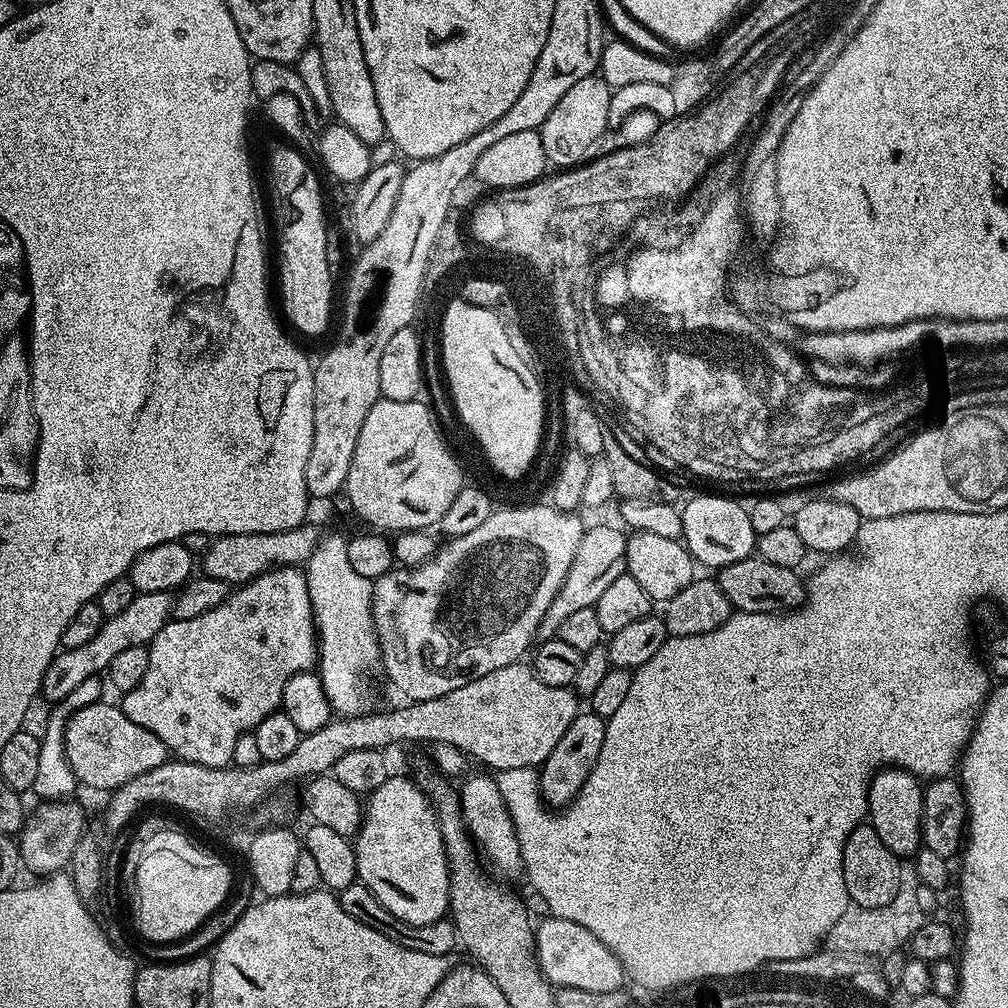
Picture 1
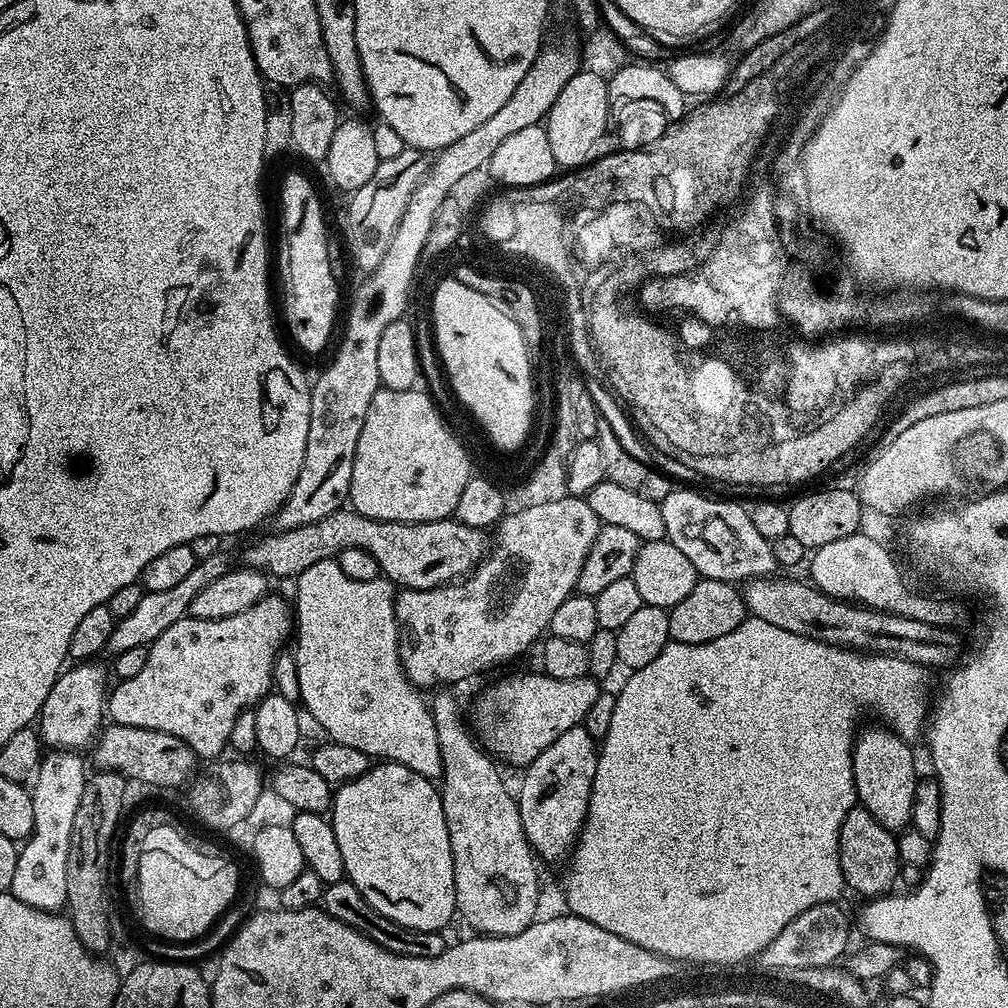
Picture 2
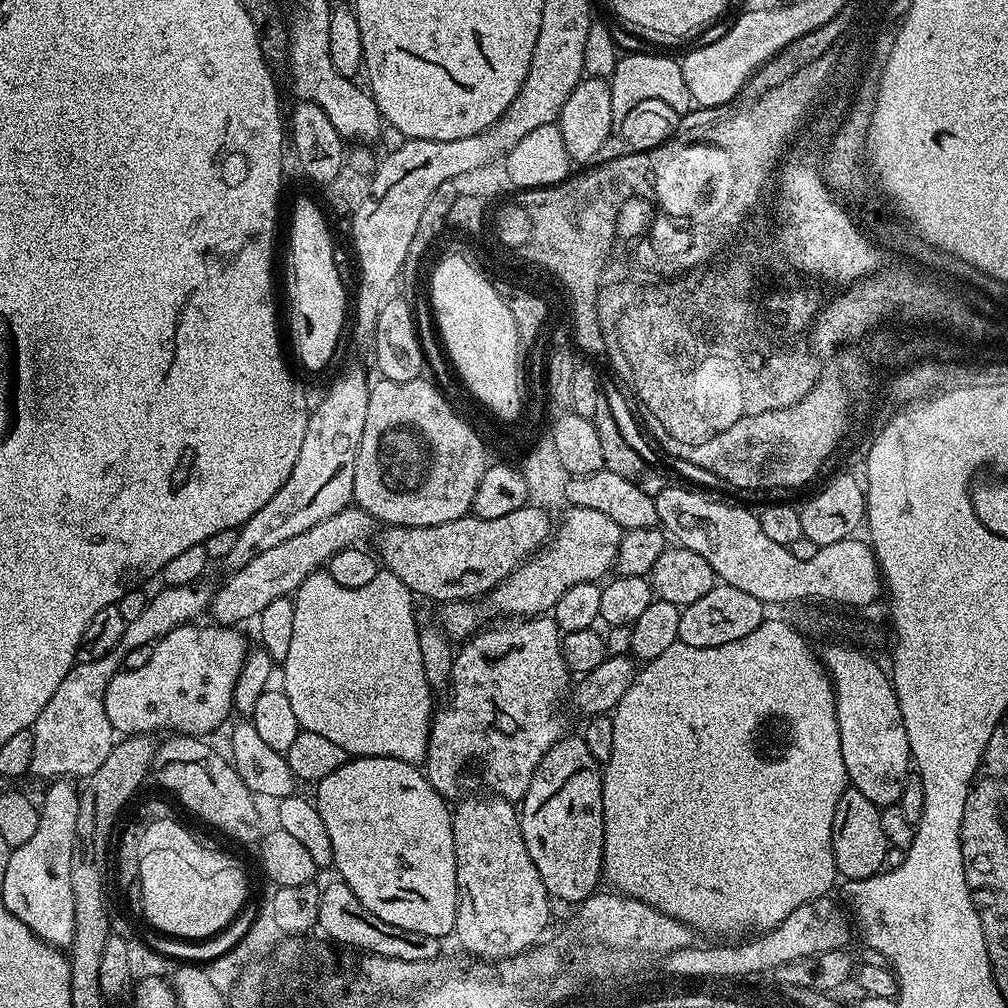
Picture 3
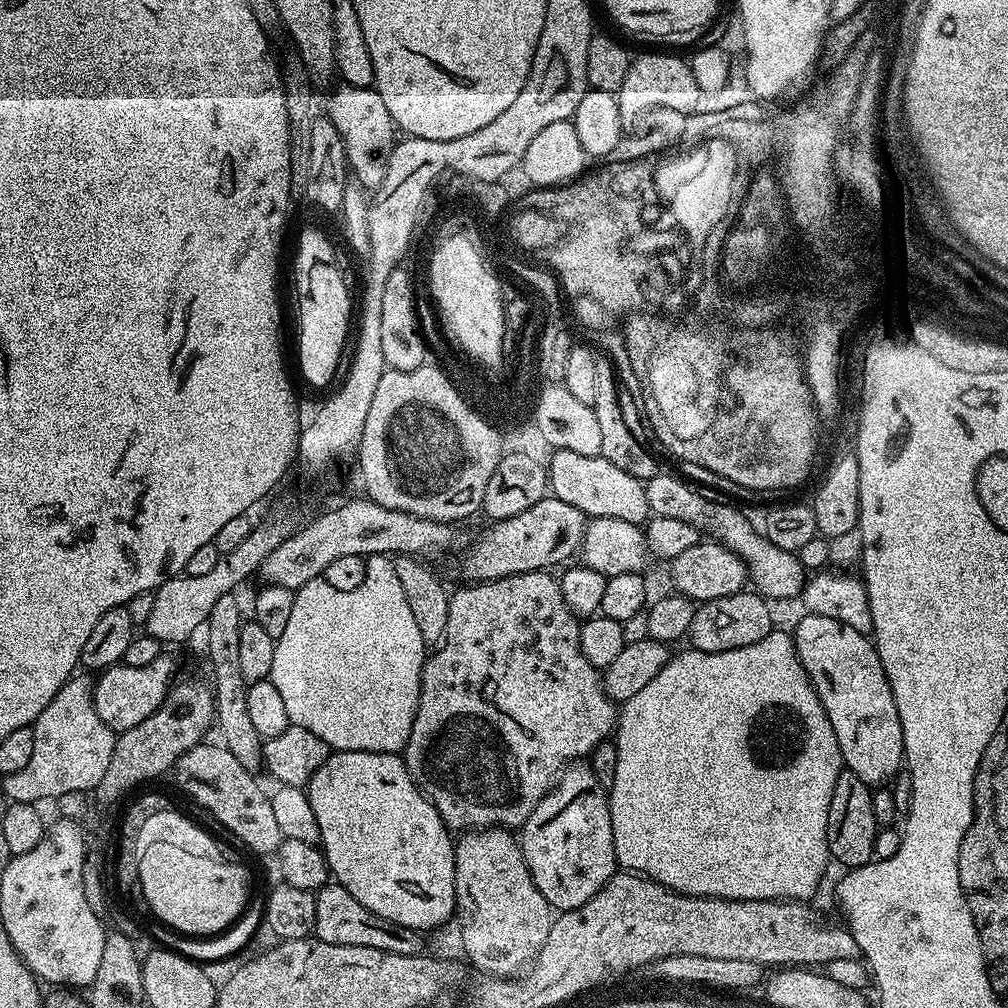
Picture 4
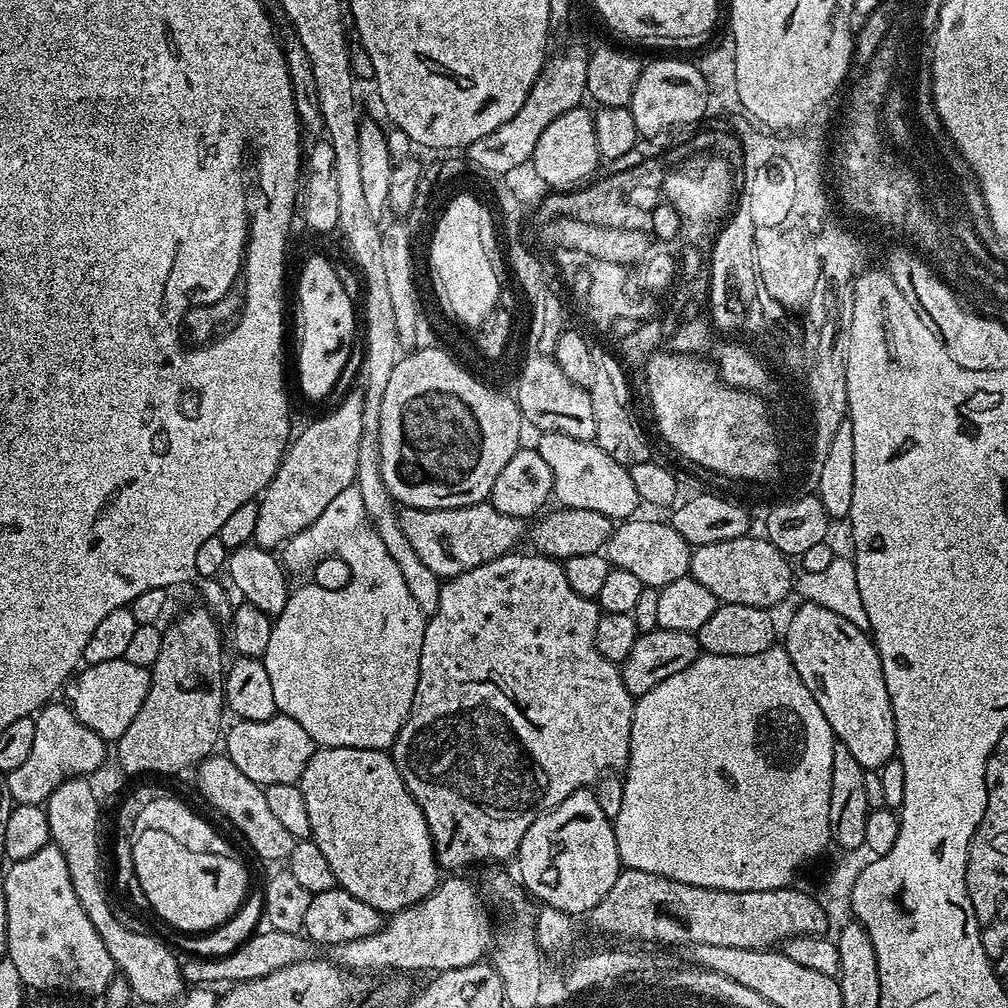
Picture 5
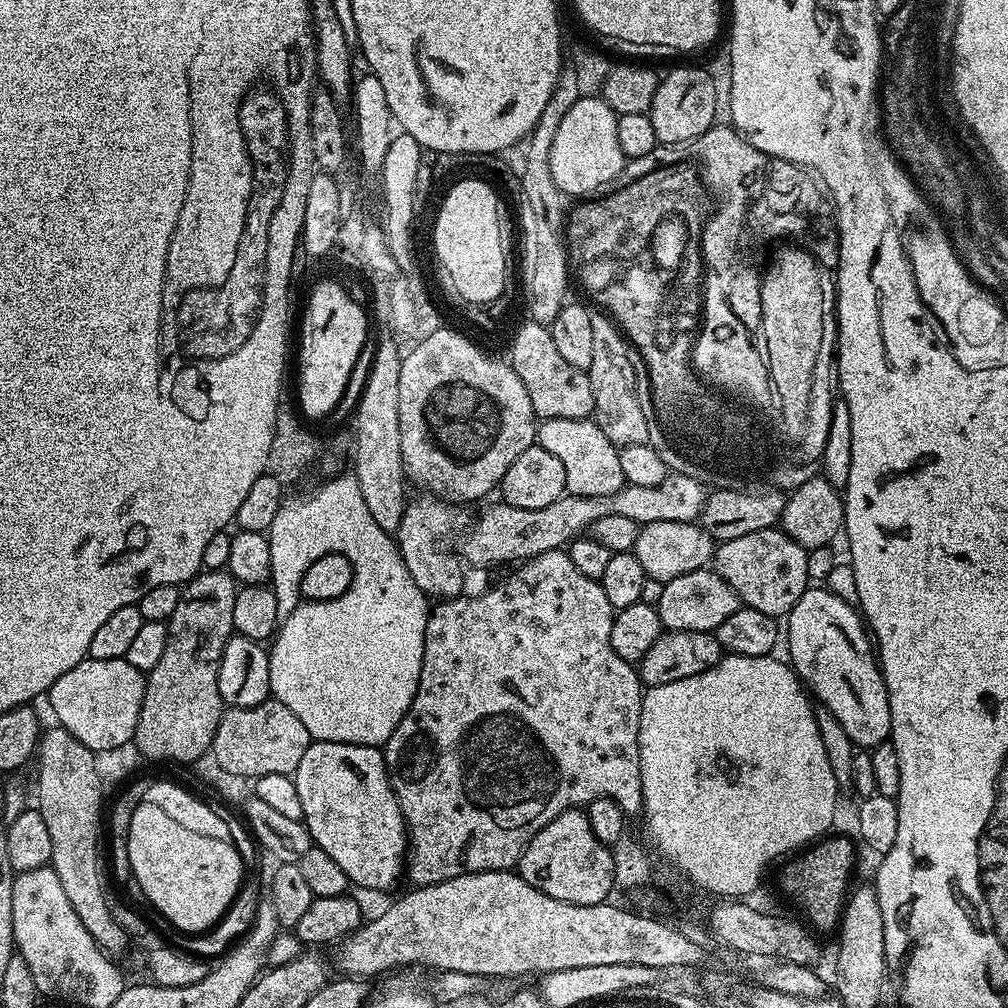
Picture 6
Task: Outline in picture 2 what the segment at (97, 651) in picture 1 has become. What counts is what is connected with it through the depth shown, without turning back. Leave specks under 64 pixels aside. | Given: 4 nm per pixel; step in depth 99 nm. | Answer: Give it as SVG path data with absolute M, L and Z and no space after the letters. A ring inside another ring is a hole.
M222 550L205 560L197 560L194 570L190 570L190 575L183 582L178 582L178 586L174 586L174 590L145 591L142 602L138 602L138 607L132 613L117 619L114 626L114 634L110 634L107 651L115 657L118 654L122 654L122 650L147 648L165 630L170 630L170 626L174 626L174 622L185 619L188 616L190 602L194 602L194 598L206 586L210 586L210 582L217 581L218 578L222 578L222 574L229 572L233 564L234 561L232 561L232 556L228 553L228 550Z

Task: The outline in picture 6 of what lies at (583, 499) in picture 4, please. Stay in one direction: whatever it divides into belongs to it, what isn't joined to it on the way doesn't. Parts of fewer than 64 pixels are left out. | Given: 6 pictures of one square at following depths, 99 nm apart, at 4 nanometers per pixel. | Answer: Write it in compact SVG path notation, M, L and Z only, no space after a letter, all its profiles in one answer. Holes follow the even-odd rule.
M578 418L541 419L536 429L536 444L542 450L550 450L566 469L566 489L574 496L612 496L626 481L623 476L620 453L615 444L602 434L595 419Z

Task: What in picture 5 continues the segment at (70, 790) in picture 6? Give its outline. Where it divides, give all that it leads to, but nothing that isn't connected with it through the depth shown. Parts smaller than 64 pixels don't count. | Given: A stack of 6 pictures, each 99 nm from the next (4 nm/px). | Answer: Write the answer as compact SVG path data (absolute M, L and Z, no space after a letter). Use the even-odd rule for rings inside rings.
M73 778L62 782L46 801L51 843L56 844L65 856L82 909L108 949L115 967L129 984L133 997L146 1004L171 1005L186 988L175 951L152 936L153 933L128 930L108 901L108 884L104 881L104 864L100 861L100 836L96 833L100 828L100 808L101 801L94 798L87 779Z

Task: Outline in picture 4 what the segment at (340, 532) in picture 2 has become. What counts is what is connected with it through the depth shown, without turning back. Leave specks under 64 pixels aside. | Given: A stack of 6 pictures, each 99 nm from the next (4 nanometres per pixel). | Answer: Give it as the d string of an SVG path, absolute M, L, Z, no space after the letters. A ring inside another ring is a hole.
M546 494L538 502L534 502L534 506L530 506L530 510L522 510L522 514L514 514L514 518L506 518L505 520L497 520L495 522L489 523L487 525L489 528L486 529L485 532L482 533L481 536L478 537L477 540L474 541L472 545L470 545L471 543L469 543L467 545L467 547L465 547L463 549L463 552L465 551L464 552L464 561L462 561L461 564L460 564L461 570L464 571L464 576L465 577L463 579L465 581L468 581L468 582L479 582L479 581L482 581L482 580L497 580L498 578L506 578L507 576L513 576L514 574L526 574L527 572L542 572L542 571L545 571L545 570L555 569L555 567L554 567L555 564L560 564L561 563L560 565L563 565L565 562L568 562L568 561L563 562L563 560L568 560L568 559L571 558L571 556L575 557L577 555L577 553L579 553L580 543L582 543L583 540L584 540L584 532L585 532L586 529L588 529L588 521L589 521L589 517L585 516L585 514L582 510L578 510L578 506L569 506L568 503L562 502L557 496L554 496L554 495L551 495L551 494Z

